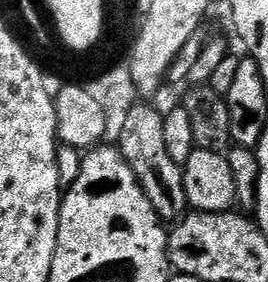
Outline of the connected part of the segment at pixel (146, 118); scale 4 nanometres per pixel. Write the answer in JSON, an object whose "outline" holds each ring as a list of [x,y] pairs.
{"outline":[[[132,106],[125,112],[124,123],[120,126],[118,149],[126,160],[126,164],[130,164],[130,168],[142,188],[142,192],[146,192],[146,200],[150,200],[150,204],[160,221],[165,224],[175,224],[189,213],[190,207],[186,200],[184,171],[181,166],[174,164],[174,160],[170,160],[170,152],[166,148],[165,134],[162,133],[163,127],[164,114],[161,111],[156,111],[152,106]]]}

